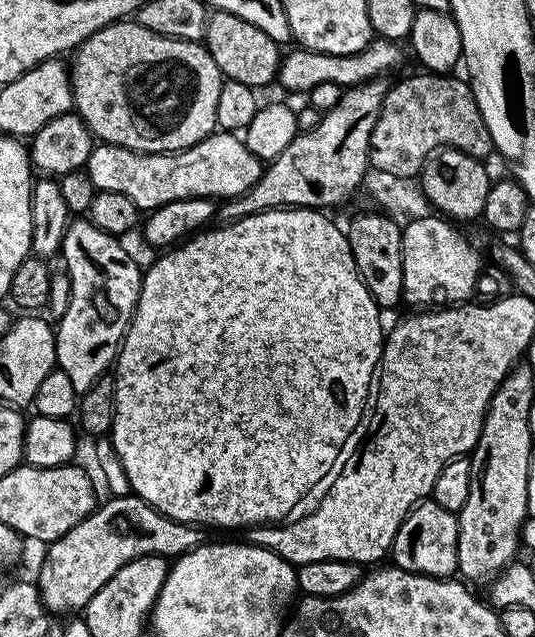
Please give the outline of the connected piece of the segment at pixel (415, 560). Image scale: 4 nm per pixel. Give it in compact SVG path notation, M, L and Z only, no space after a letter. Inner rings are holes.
M424 499L407 514L407 518L401 523L397 535L391 544L390 560L398 568L409 571L410 573L420 573L426 577L445 577L450 578L458 570L457 563L457 543L459 542L459 519L458 516L445 507L441 507L434 499Z

